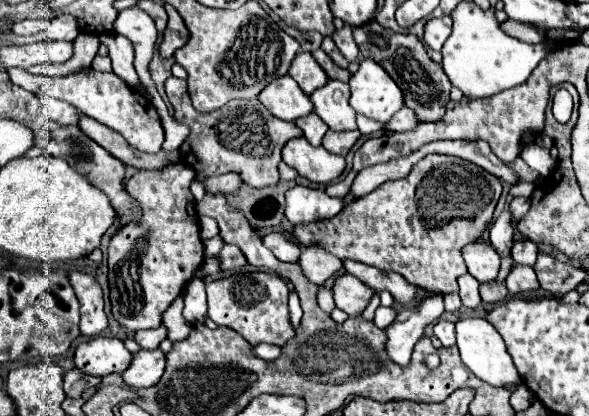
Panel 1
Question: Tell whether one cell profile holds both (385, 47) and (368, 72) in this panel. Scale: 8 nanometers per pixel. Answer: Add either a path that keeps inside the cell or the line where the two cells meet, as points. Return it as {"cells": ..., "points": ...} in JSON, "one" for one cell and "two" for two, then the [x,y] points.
{"cells":"two","points":[[362,58],[372,58],[372,60],[375,60],[388,72],[403,94],[404,106]]}

